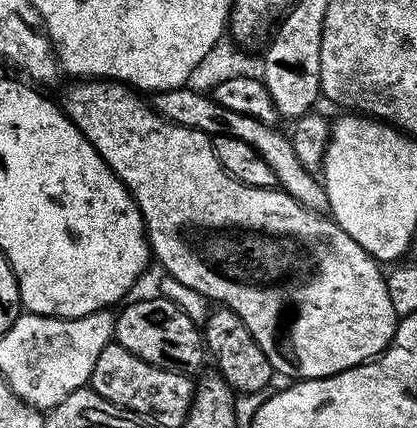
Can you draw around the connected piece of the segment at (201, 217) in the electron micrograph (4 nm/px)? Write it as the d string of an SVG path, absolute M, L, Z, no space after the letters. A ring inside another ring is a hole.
M80 79L75 83L77 85L70 86L68 94L65 95L64 101L62 100L64 113L76 124L78 131L82 131L82 135L92 144L94 151L102 155L102 159L112 168L116 178L132 192L132 198L138 203L144 216L144 228L148 230L151 256L155 260L156 257L160 260L161 267L178 284L185 285L186 288L193 289L212 301L220 301L216 303L238 314L279 376L281 373L282 376L288 377L284 379L332 377L335 373L341 373L379 357L391 345L392 337L396 334L398 318L390 301L390 293L387 291L385 274L380 274L381 266L376 258L358 243L354 243L354 239L350 239L350 235L346 235L346 231L342 231L340 225L333 223L324 213L315 213L302 207L279 188L259 189L236 181L224 170L222 163L218 163L218 155L214 155L212 138L207 133L175 125L173 121L165 121L145 98L144 101L140 98L143 96L139 92L133 91L127 84L111 79Z

